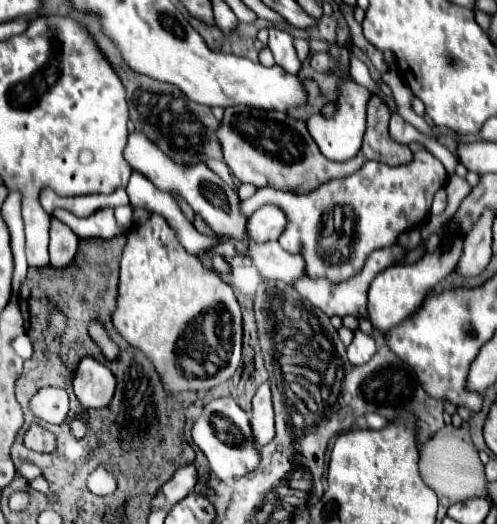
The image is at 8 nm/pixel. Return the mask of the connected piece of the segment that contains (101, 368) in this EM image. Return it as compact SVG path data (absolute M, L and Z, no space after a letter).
M86 357L81 360L74 374L72 386L84 409L103 408L113 398L115 376L105 364Z

